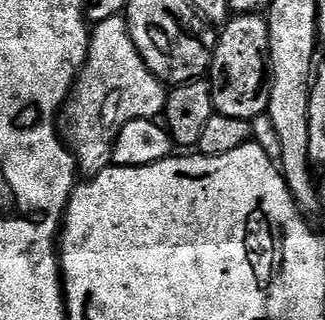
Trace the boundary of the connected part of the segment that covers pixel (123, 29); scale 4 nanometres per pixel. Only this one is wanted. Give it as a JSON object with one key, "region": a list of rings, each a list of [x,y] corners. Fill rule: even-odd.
{"region":[[[127,16],[111,17],[105,21],[95,22],[90,33],[88,43],[88,58],[81,69],[75,85],[68,95],[58,117],[58,128],[65,145],[76,156],[81,170],[89,169],[89,174],[95,175],[109,168],[113,164],[112,151],[115,147],[116,137],[128,123],[134,120],[153,120],[159,118],[168,102],[169,90],[163,81],[153,75],[150,67],[138,55],[138,47],[134,47],[134,39],[130,37]]]}

